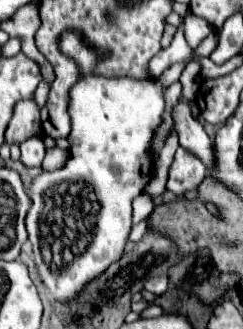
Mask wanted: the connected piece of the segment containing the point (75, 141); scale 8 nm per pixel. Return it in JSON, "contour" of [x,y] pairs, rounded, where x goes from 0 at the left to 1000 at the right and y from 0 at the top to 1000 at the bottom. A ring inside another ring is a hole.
{"contour":[[[313,88],[263,94],[239,119],[239,149],[321,191],[329,234],[288,271],[280,343],[296,362],[288,429],[288,483],[263,514],[173,520],[123,562],[132,635],[107,653],[115,720],[140,751],[140,799],[181,866],[206,878],[214,903],[247,921],[305,915],[346,872],[412,842],[461,799],[494,793],[527,733],[543,684],[543,611],[584,587],[609,544],[626,538],[617,502],[617,441],[642,404],[642,386],[667,368],[675,337],[675,271],[650,240],[626,252],[568,252],[551,240],[436,240],[387,228],[387,210],[416,182],[403,155],[379,149]]]}

